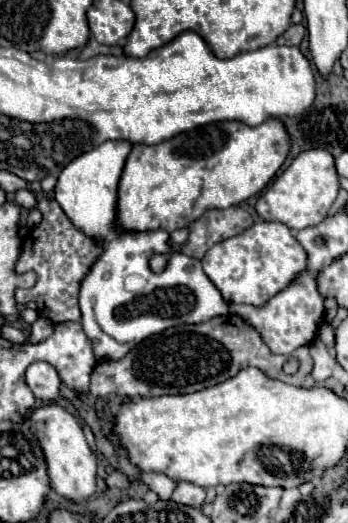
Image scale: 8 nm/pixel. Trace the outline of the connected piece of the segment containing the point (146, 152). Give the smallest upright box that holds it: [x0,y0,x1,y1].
[117,119,289,233]

